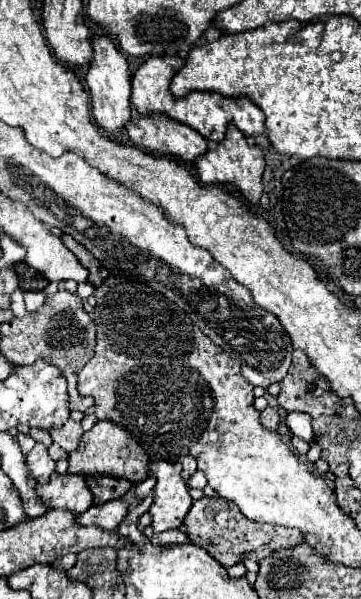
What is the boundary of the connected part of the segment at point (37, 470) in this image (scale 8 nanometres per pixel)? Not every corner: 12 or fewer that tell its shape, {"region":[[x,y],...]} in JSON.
{"region":[[42,443],[26,457],[36,483],[48,483],[56,463]]}

